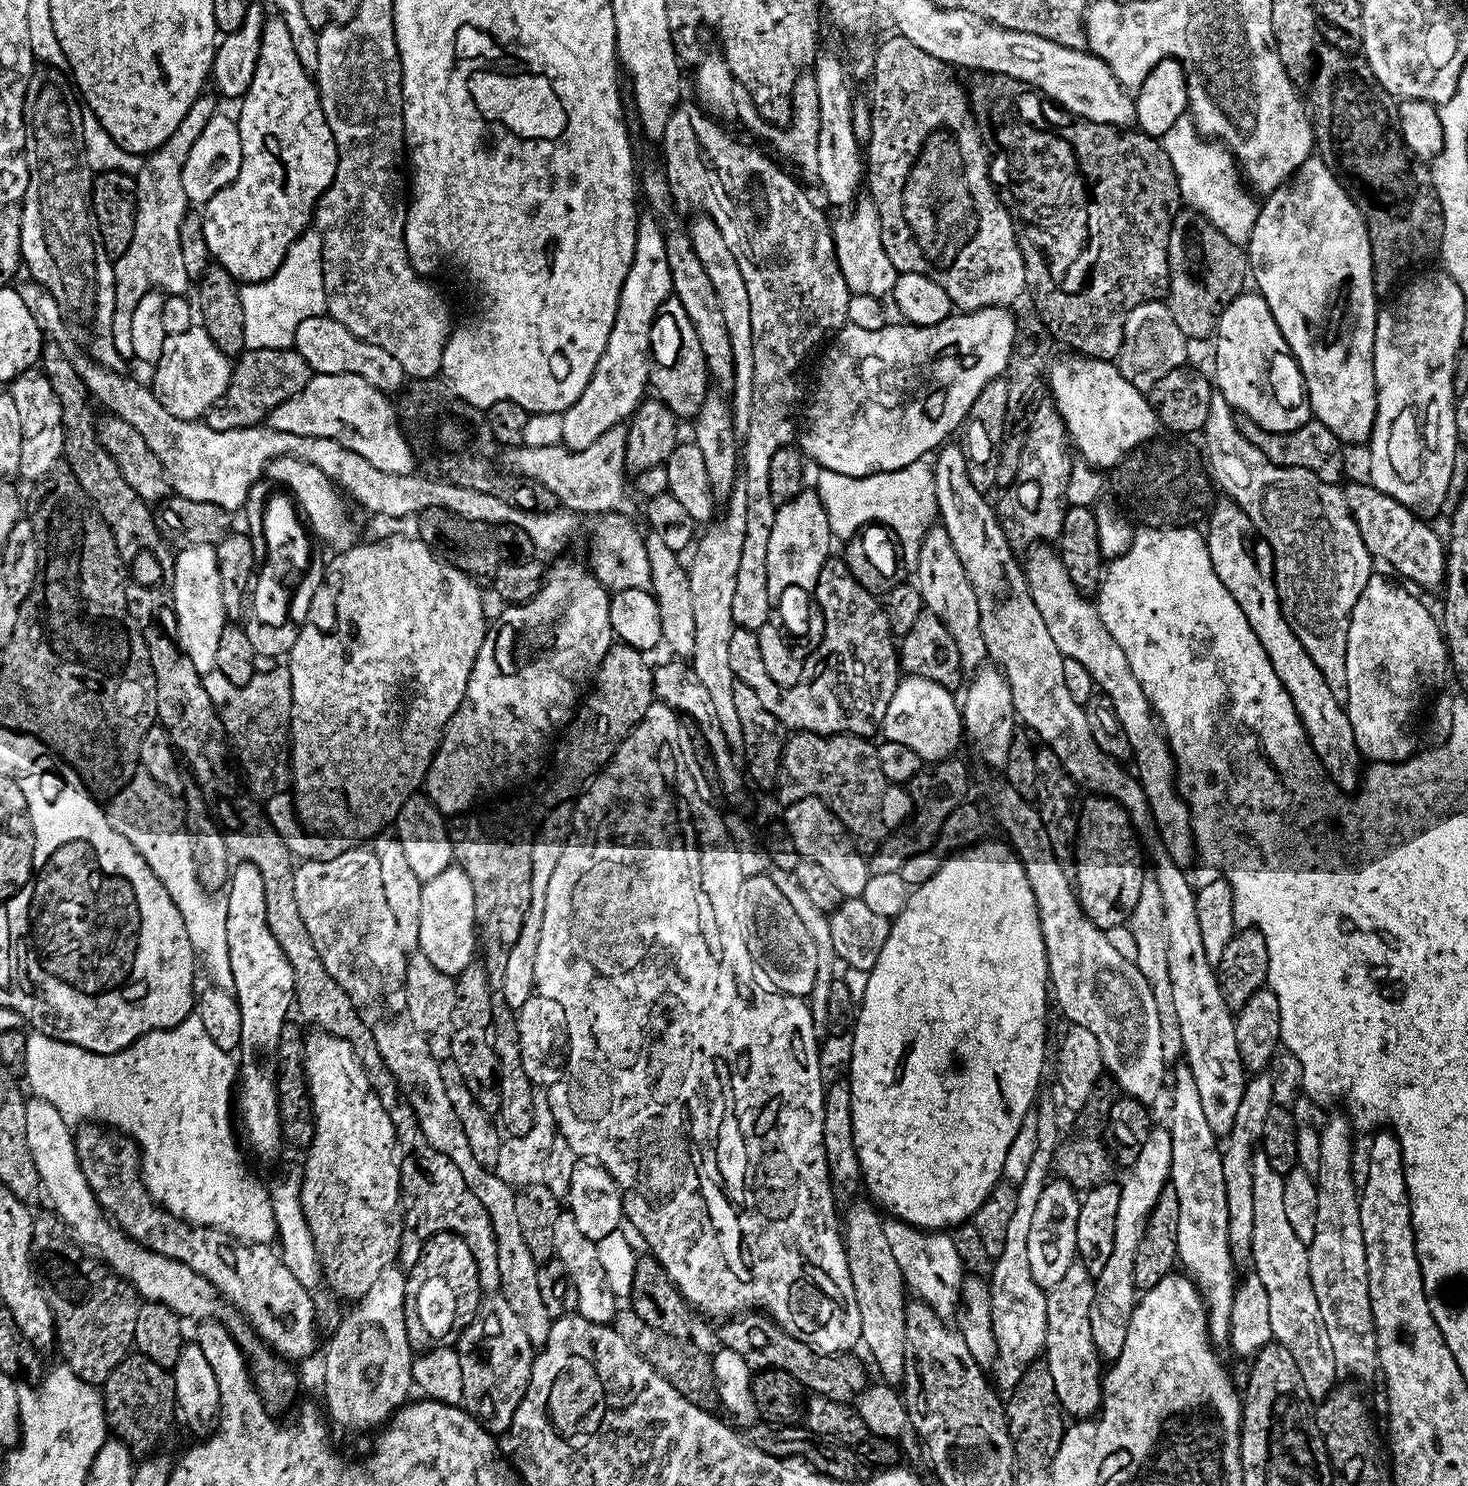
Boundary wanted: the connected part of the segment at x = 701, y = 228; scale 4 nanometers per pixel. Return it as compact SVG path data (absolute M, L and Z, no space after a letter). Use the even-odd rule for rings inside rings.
M700 218L696 225L691 225L692 245L706 270L714 290L718 290L718 302L722 302L722 314L726 318L726 330L730 330L730 346L734 350L736 366L736 386L730 400L735 415L737 429L747 429L750 422L752 405L752 379L754 378L754 350L752 349L752 327L750 326L750 294L746 294L746 278L742 278L739 255L728 245L725 231L711 218Z

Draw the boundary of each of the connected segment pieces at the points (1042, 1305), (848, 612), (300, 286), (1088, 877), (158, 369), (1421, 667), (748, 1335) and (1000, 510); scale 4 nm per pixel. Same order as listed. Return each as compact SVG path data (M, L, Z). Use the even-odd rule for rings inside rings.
M1043 1100L1039 1101L1034 1112L1038 1134L1038 1142L1034 1146L1034 1158L1030 1158L1030 1166L1027 1167L1026 1174L1016 1184L1018 1206L1014 1206L1014 1214L1010 1217L1010 1223L1006 1229L1006 1246L1002 1246L1002 1254L995 1257L990 1277L992 1325L996 1339L994 1384L1004 1394L1011 1393L1012 1389L1018 1386L1024 1371L1030 1365L1037 1363L1046 1342L1048 1293L1038 1286L1038 1282L1034 1282L1034 1274L1030 1274L1030 1258L1026 1254L1030 1226L1034 1223L1034 1210L1038 1210L1038 1198L1042 1198L1042 1190L1048 1185L1053 1175L1056 1148L1062 1143L1060 1124L1056 1121L1056 1108L1050 1101Z
M830 558L822 566L816 579L814 602L824 615L824 637L816 648L808 654L802 678L794 686L782 687L770 677L763 664L762 650L753 629L736 628L732 632L730 644L730 668L736 678L745 682L761 700L762 706L778 718L785 729L793 733L815 732L817 736L847 734L861 738L872 738L881 731L886 718L886 706L894 698L894 690L902 679L898 644L892 635L887 611L878 597L866 590L850 572L843 558Z
M309 230L292 244L282 266L268 280L244 284L240 289L242 314L246 317L244 347L290 348L298 326L304 319L319 316L325 311L328 299L324 293L322 246L324 237L319 231Z
M1092 794L1088 801L1078 808L1080 828L1076 832L1076 847L1074 849L1074 889L1076 899L1080 902L1081 911L1088 915L1088 921L1101 930L1113 930L1119 924L1129 923L1134 906L1138 906L1138 894L1142 894L1142 882L1146 868L1140 865L1140 848L1136 845L1138 833L1132 826L1132 820L1126 810L1115 800L1109 800L1103 794Z
M202 326L182 334L168 336L162 346L162 358L154 365L156 377L150 387L162 406L180 419L199 421L220 403L232 380L233 361L210 338Z
M1374 574L1366 582L1362 594L1352 611L1350 630L1346 638L1346 682L1348 698L1346 711L1361 757L1381 764L1398 764L1417 755L1416 715L1420 712L1420 699L1427 688L1449 671L1448 646L1444 643L1441 625L1428 613L1428 608L1404 588L1391 584L1386 577Z
M748 1310L725 1319L720 1328L720 1344L742 1354L754 1370L771 1370L777 1368L798 1382L809 1393L825 1396L841 1402L851 1401L860 1395L870 1384L870 1376L865 1371L865 1361L856 1354L833 1354L813 1350L806 1342L794 1338L785 1332L771 1316L760 1310Z
M1041 402L1035 405L1026 424L1018 474L1009 488L999 493L1000 501L994 504L996 517L1013 550L1028 550L1045 542L1059 541L1064 511L1070 507L1067 483L1070 482L1073 461L1068 431L1056 413L1055 404Z

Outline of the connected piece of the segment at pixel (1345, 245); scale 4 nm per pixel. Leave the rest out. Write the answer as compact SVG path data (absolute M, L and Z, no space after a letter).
M1313 154L1302 162L1302 166L1295 174L1277 186L1273 192L1263 197L1264 202L1259 205L1256 225L1249 236L1246 245L1248 253L1248 267L1251 279L1256 280L1255 291L1263 296L1266 306L1270 306L1270 314L1274 314L1274 322L1288 344L1288 350L1300 366L1300 373L1304 375L1304 391L1308 393L1308 407L1315 419L1329 427L1345 445L1352 443L1363 445L1372 438L1372 427L1376 417L1376 383L1374 382L1374 330L1376 329L1376 313L1378 311L1378 293L1376 283L1372 277L1372 251L1370 250L1370 234L1364 221L1363 214L1353 202L1348 189L1340 183L1337 176L1328 168L1323 155Z

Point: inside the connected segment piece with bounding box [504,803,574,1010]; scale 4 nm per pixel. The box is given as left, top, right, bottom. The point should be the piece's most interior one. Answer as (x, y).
(547, 846)

